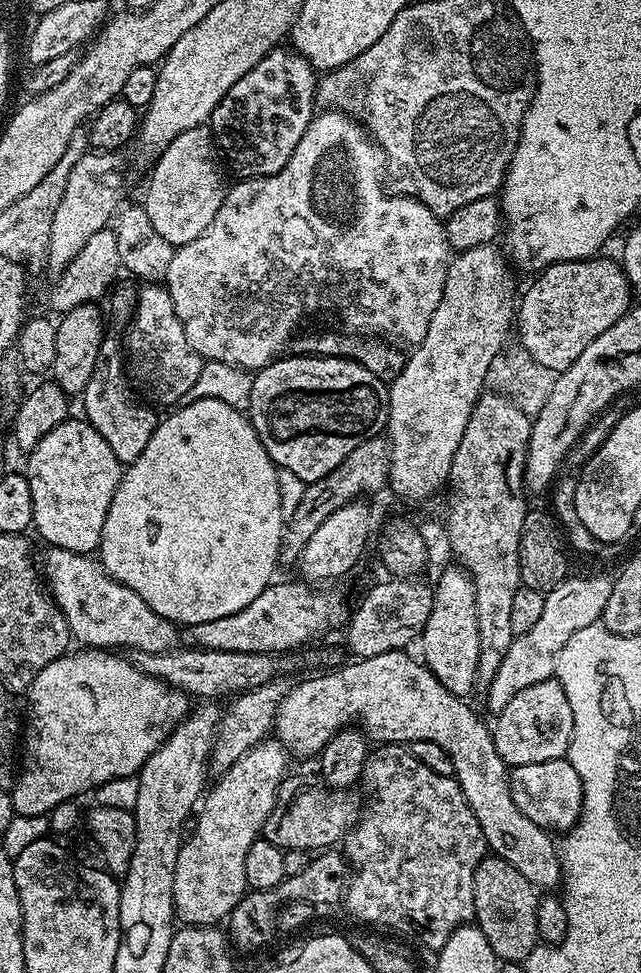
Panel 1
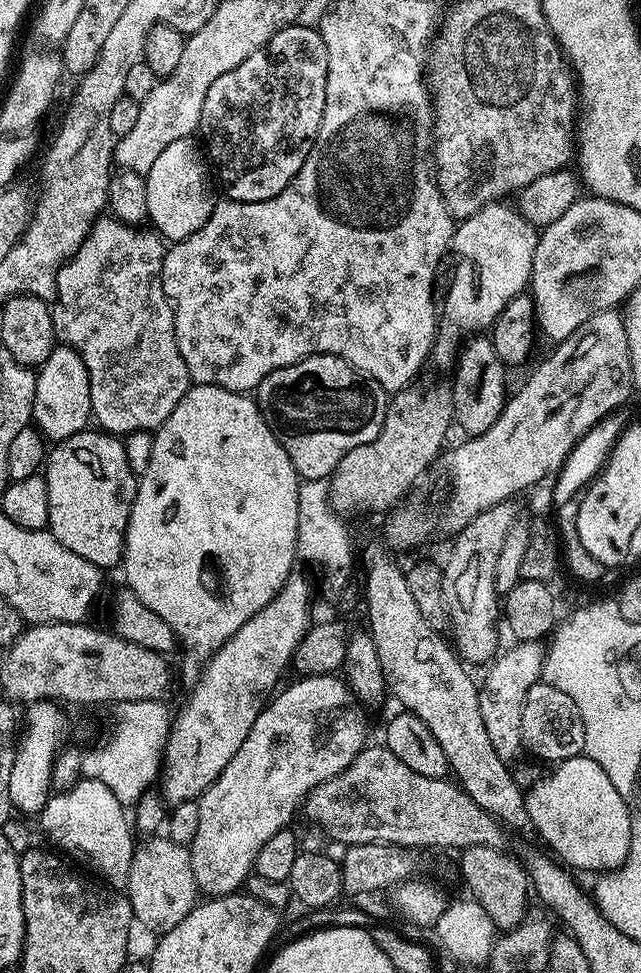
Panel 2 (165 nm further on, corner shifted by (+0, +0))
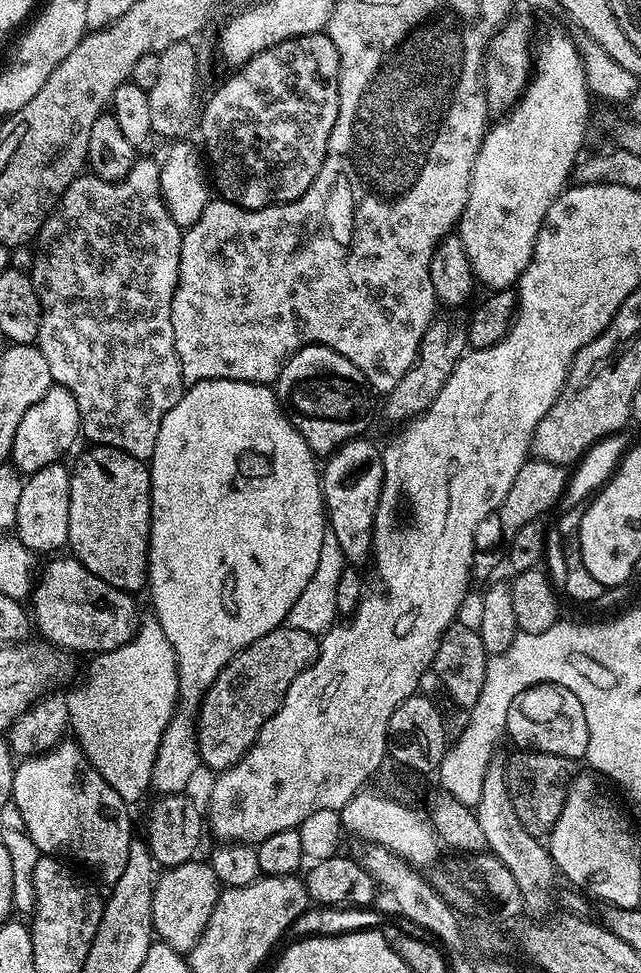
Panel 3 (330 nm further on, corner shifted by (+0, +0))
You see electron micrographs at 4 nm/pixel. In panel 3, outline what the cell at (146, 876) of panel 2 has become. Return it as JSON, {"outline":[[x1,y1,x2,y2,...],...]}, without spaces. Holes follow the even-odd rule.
{"outline":[[191,860,163,871,152,892,153,931,163,943,183,956,191,952,200,940,222,891,222,885,212,866,207,861,198,861]]}

